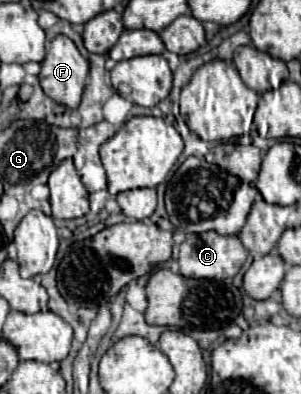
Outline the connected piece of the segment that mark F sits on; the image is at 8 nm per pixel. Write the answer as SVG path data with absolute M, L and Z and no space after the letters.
M58 35L42 61L38 75L42 91L70 109L80 105L84 83L88 77L88 61L80 55L74 41L66 35Z

